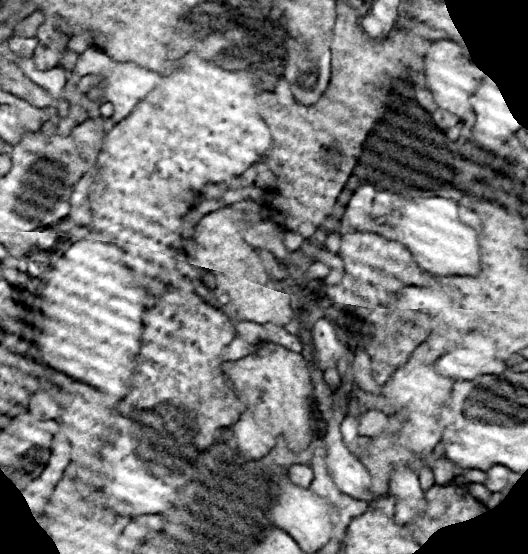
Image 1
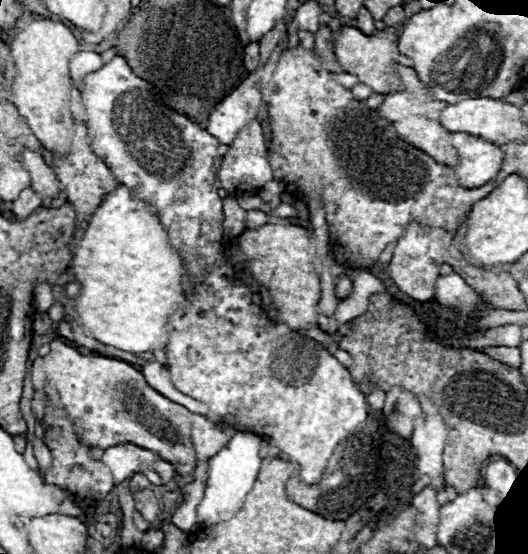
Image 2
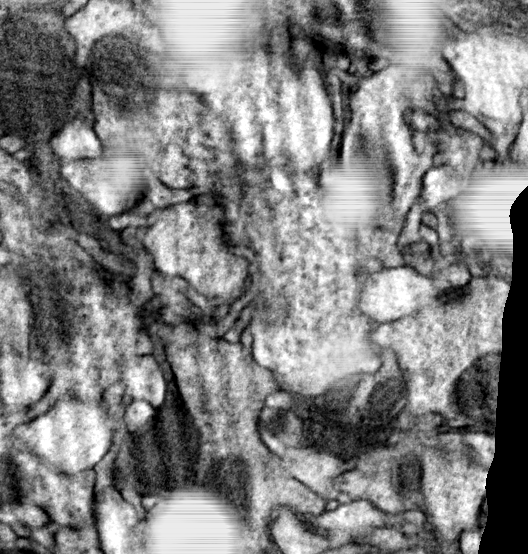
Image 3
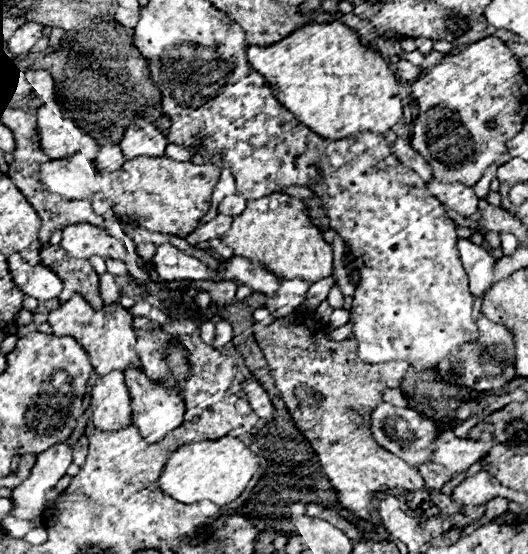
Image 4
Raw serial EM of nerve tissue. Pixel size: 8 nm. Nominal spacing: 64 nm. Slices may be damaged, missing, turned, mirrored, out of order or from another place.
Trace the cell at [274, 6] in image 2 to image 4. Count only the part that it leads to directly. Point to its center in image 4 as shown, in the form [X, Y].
[82, 176]

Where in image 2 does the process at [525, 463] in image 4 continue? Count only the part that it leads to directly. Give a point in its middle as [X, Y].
[429, 517]

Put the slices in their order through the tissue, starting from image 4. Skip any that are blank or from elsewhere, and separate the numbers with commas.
4, 1, 3, 2

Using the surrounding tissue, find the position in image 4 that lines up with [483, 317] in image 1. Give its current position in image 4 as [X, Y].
[133, 441]

